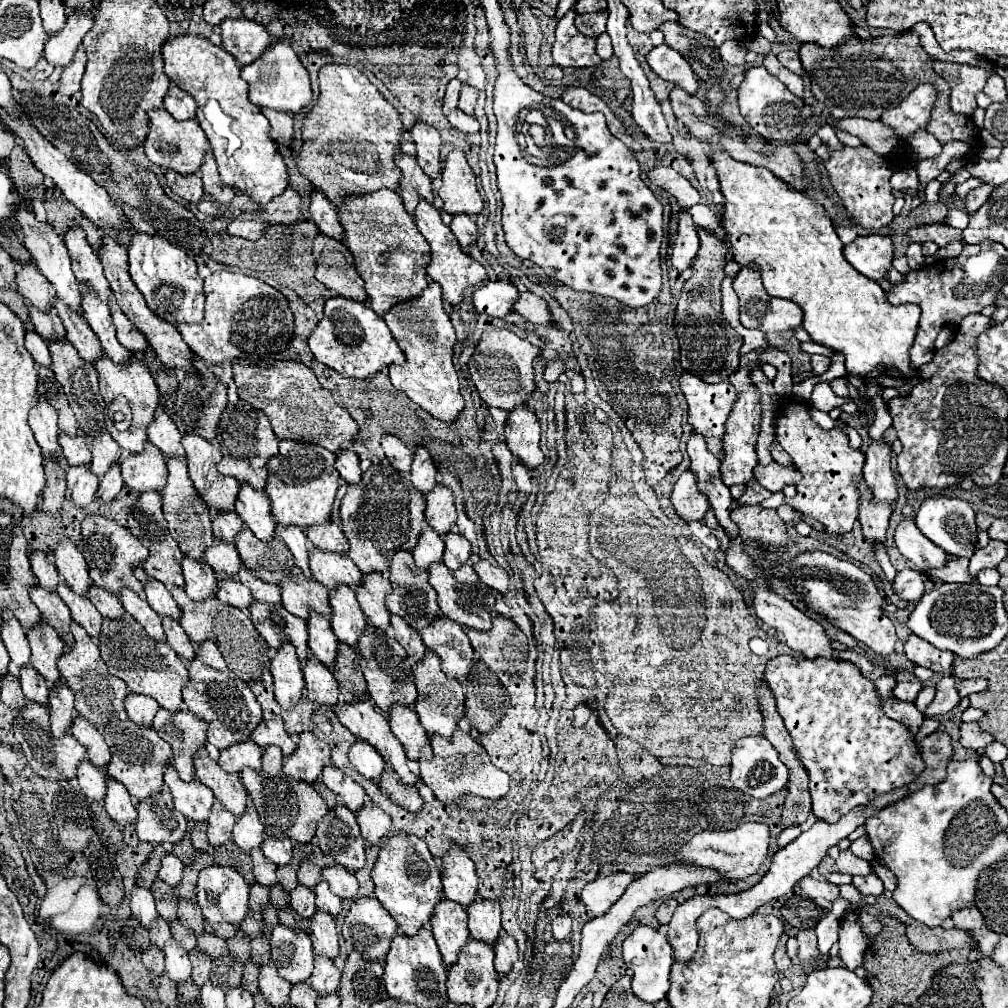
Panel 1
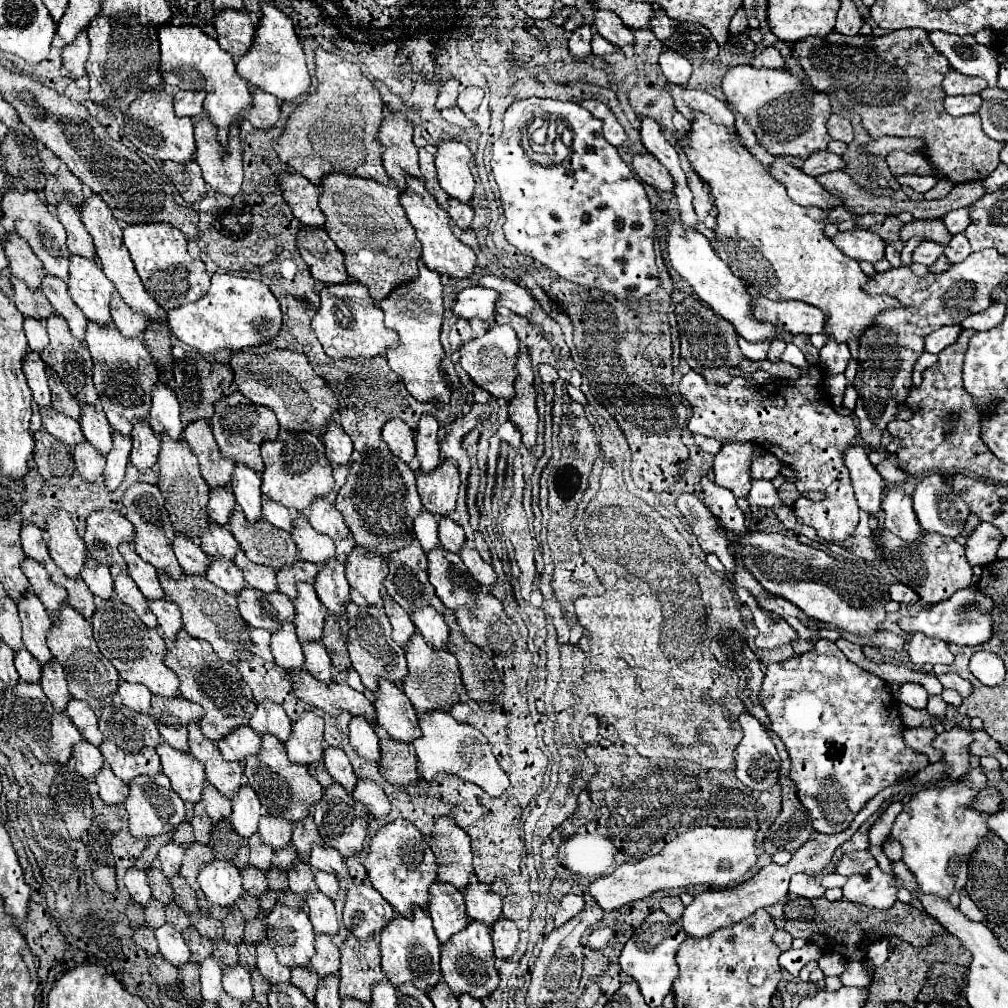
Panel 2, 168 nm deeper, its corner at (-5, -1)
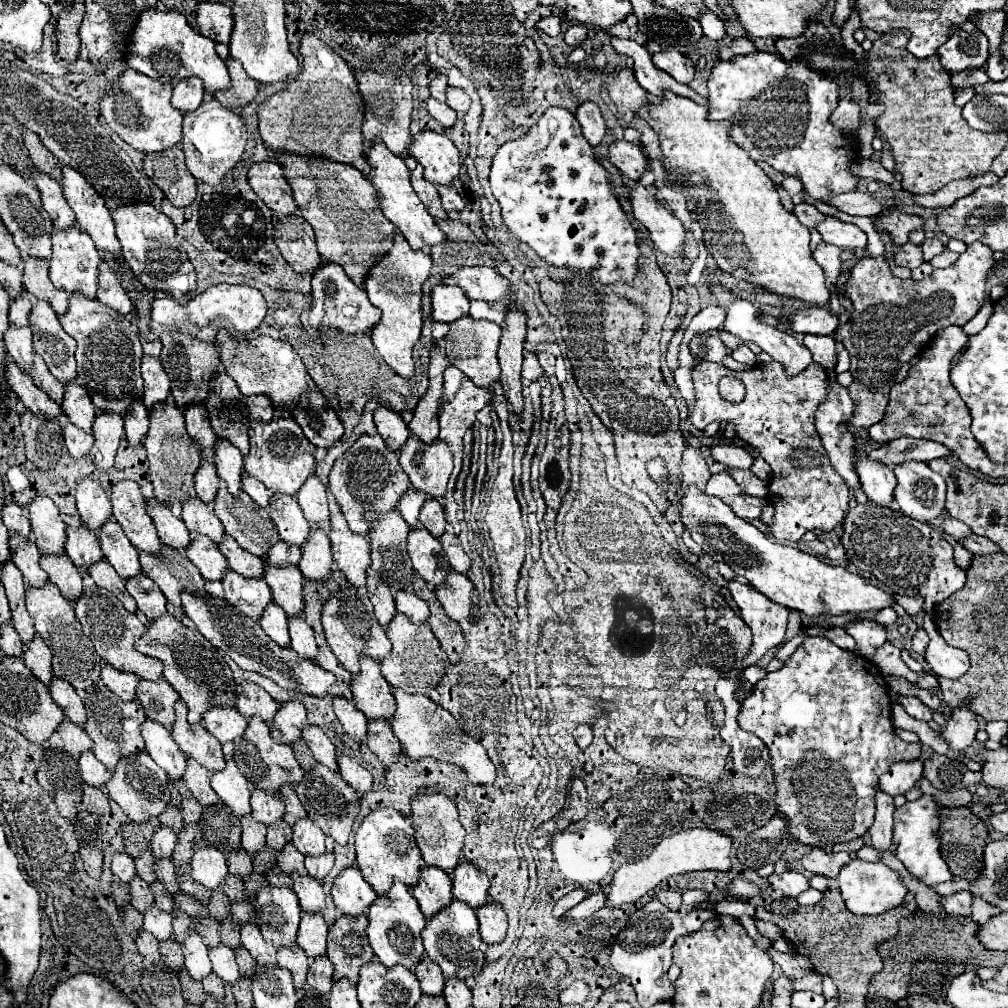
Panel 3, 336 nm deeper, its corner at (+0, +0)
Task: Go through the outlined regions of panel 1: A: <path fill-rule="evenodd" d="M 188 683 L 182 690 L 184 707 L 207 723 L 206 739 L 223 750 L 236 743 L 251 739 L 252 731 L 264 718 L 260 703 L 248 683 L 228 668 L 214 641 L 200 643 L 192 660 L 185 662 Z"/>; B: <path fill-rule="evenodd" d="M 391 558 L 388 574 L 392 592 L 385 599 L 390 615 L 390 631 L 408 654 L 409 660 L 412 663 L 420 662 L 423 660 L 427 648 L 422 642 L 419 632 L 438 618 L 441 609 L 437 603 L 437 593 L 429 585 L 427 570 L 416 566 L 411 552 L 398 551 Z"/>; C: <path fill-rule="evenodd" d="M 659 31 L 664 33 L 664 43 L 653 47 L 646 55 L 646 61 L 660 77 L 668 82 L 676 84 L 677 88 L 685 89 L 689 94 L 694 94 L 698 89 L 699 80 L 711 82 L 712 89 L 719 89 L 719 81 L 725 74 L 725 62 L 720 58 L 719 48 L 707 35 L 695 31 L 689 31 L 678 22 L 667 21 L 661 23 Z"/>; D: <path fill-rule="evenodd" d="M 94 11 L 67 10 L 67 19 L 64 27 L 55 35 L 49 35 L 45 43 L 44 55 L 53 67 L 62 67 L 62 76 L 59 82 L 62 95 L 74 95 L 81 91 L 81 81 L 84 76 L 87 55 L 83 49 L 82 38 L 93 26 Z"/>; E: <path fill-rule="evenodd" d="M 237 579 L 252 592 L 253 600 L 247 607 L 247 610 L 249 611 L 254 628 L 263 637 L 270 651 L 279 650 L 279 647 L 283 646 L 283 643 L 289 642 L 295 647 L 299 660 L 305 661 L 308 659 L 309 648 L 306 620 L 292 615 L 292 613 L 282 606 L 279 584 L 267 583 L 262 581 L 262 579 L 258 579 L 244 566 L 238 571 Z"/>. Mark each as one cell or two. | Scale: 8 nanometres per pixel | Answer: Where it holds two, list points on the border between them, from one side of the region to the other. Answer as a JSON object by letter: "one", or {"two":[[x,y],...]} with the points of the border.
{"A":"one","B":{"two":[[389,612],[391,611],[403,618],[418,632]]},"C":{"two":[[664,42],[671,46],[692,67],[694,74],[699,79]]},"D":{"two":[[80,46],[75,50],[71,61],[62,67]]},"E":{"two":[[253,600],[267,602],[280,604]]}}

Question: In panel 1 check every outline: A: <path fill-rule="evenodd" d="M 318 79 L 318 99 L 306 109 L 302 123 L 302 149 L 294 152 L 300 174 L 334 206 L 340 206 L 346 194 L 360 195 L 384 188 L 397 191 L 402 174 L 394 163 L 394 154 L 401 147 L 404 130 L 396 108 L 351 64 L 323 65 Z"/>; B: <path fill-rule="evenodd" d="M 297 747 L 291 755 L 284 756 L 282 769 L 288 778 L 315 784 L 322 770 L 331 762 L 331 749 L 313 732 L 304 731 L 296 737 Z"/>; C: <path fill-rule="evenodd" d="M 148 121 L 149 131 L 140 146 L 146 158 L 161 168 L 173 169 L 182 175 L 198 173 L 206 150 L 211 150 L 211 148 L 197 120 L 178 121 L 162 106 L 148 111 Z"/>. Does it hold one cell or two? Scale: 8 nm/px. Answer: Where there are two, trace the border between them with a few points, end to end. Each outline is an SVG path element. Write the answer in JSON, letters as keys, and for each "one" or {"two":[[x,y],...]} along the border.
{"A":"one","B":"one","C":"one"}

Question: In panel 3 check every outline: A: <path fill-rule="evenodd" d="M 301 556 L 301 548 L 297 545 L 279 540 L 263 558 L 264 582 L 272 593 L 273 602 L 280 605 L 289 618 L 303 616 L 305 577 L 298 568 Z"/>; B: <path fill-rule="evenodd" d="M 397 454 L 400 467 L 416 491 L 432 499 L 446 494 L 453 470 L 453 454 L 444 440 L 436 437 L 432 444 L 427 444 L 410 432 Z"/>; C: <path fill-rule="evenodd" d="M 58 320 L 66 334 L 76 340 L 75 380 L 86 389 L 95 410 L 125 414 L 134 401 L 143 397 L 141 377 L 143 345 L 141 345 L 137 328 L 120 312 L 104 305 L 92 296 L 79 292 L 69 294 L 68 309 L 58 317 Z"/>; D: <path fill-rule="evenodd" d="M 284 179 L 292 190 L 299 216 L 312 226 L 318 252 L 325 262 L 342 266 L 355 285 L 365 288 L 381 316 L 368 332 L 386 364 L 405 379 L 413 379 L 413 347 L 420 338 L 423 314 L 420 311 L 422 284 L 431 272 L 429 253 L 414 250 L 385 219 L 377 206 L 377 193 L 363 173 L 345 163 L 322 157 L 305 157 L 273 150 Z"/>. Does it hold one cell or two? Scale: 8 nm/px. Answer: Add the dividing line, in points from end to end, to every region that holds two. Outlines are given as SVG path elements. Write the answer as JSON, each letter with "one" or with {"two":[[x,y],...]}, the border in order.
{"A":{"two":[[266,557],[269,562],[275,565],[291,563],[297,566]]},"B":"one","C":"one","D":{"two":[[396,232],[392,234],[390,248],[368,268],[363,279],[364,287]]}}

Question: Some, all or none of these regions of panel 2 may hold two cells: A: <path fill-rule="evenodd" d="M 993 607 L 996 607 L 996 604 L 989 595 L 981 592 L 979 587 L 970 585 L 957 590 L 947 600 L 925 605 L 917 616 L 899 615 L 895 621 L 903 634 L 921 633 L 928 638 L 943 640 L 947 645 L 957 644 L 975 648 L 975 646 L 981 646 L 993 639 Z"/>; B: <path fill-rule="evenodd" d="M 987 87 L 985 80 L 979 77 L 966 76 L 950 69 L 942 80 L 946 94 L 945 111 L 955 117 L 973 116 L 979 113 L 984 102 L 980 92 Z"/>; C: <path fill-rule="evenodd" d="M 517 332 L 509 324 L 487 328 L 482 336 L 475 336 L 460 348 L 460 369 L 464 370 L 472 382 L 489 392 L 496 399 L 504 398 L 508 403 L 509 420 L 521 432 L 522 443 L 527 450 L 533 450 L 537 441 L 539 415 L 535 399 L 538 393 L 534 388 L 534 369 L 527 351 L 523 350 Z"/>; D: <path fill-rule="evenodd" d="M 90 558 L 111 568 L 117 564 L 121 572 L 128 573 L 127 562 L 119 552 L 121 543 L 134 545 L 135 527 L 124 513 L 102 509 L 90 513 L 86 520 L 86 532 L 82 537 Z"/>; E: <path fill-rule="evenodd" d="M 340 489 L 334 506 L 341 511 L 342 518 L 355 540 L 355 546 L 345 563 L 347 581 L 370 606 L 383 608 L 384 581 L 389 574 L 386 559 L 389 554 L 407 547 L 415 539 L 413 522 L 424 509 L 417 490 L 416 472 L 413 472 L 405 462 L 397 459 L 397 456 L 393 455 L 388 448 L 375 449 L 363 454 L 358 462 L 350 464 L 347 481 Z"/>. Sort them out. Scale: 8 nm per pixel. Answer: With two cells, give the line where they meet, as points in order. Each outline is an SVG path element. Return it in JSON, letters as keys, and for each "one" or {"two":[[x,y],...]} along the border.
{"A":"one","B":{"two":[[979,94],[970,93],[946,97]]},"C":{"two":[[522,349],[517,354],[515,364],[517,374],[513,385],[514,396],[507,402]]},"D":"one","E":{"two":[[355,545],[373,554],[380,555],[385,559]]}}

